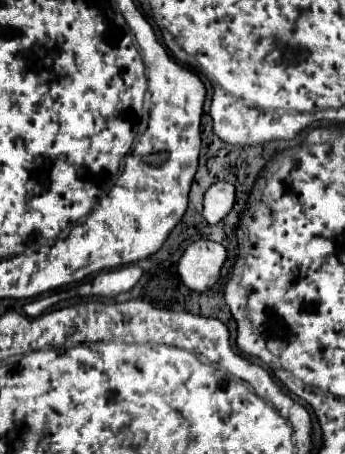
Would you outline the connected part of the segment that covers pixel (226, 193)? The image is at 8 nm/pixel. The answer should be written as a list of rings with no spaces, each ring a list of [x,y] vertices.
[[[225,181],[213,183],[203,197],[203,217],[207,219],[207,223],[211,225],[219,223],[233,207],[233,201],[235,201],[235,187],[231,183]]]

